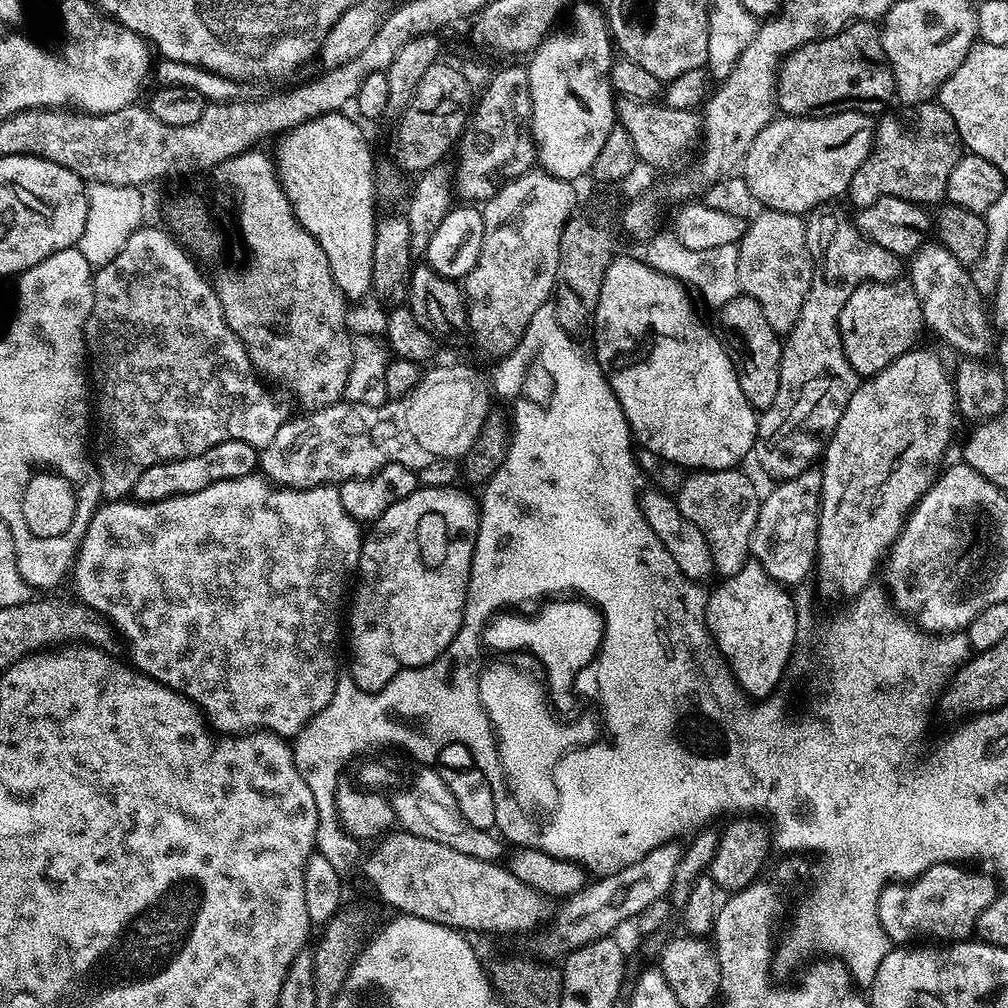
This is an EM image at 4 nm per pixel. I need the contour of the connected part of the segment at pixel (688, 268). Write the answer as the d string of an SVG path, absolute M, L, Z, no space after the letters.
M673 233L654 236L655 234L646 242L649 243L646 246L645 254L642 254L645 264L649 268L664 276L669 276L687 287L696 288L712 310L718 310L731 298L739 295L737 245L727 244L706 251L690 251L680 245L680 240Z

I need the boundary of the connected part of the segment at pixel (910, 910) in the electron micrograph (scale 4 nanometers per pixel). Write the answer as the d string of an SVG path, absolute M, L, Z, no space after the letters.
M960 862L950 864L935 864L930 866L922 875L914 876L907 882L886 884L878 898L878 918L882 930L886 930L889 941L896 946L904 946L916 942L919 936L929 936L932 942L964 942L976 931L978 918L990 902L998 895L998 880L995 875L987 876L984 872L975 872L972 866Z

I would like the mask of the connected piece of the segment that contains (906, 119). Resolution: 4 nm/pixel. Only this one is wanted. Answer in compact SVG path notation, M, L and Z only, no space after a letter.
M938 102L908 106L903 111L901 116L888 116L879 121L872 152L854 174L846 193L847 199L852 199L853 209L866 208L883 196L902 198L921 206L936 204L947 197L950 174L962 155L954 118Z

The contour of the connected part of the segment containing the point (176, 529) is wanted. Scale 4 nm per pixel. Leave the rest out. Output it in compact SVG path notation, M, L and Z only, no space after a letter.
M253 474L237 480L219 480L216 484L206 486L206 490L198 490L194 494L172 496L168 500L128 503L105 503L97 507L92 516L74 561L76 596L79 602L100 616L112 619L113 626L124 635L128 643L132 668L192 701L217 733L251 734L263 730L281 738L299 736L309 722L327 706L330 698L334 698L336 683L342 679L340 619L346 616L348 583L352 576L354 580L354 573L361 567L361 525L348 513L346 506L342 506L339 487L286 488L277 486L263 475Z

